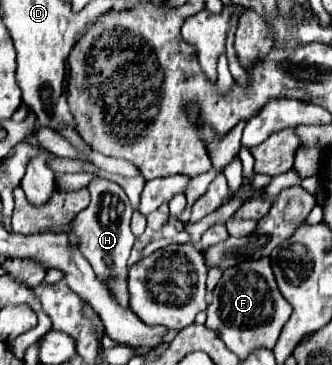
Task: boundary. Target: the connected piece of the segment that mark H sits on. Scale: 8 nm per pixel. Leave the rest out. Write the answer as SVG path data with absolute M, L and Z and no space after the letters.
M95 176L89 182L89 194L91 194L91 202L85 210L81 210L73 220L71 220L71 230L69 234L75 234L79 238L79 248L83 252L83 256L89 260L89 264L93 266L97 278L107 284L107 288L111 290L113 298L123 306L129 308L129 294L127 294L127 260L135 242L135 236L129 230L129 222L131 222L131 204L127 194L123 192L123 188L113 182L107 180L103 176Z

